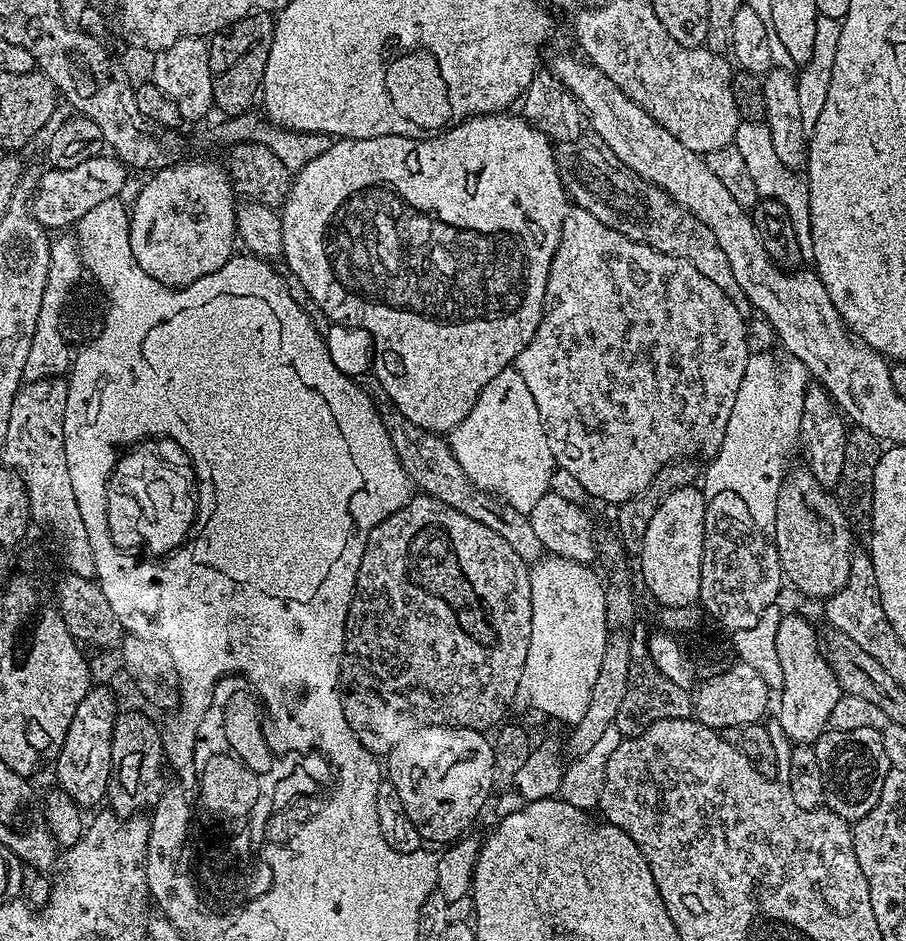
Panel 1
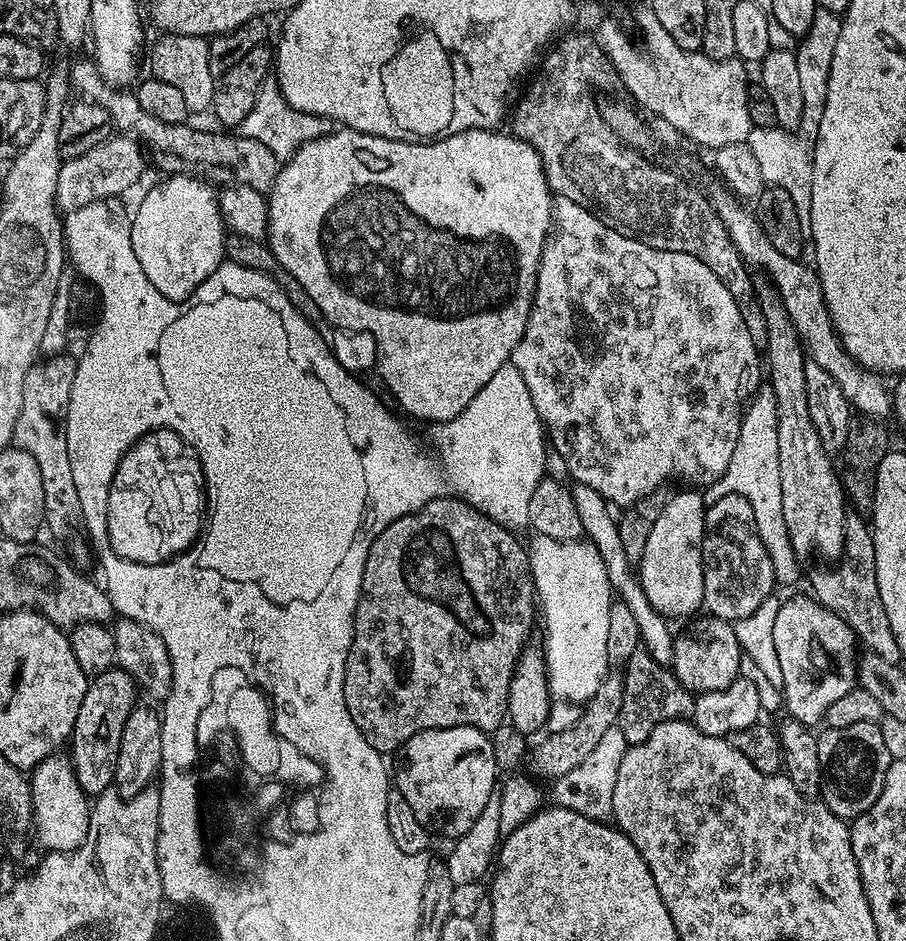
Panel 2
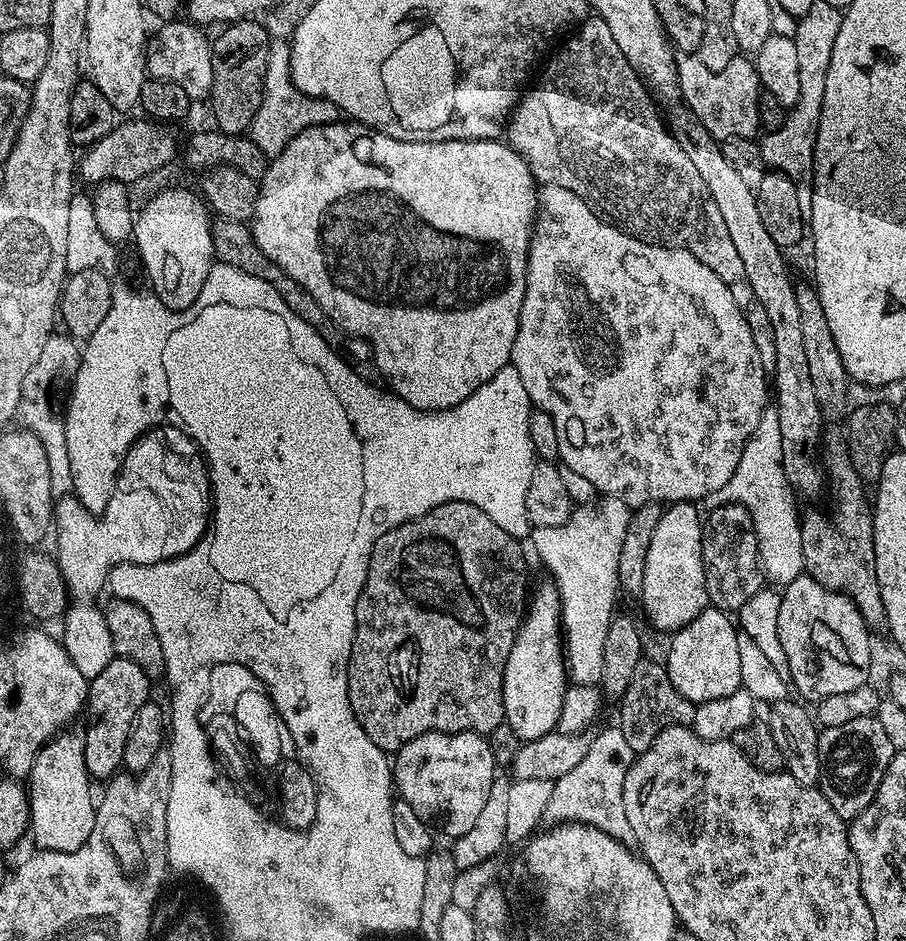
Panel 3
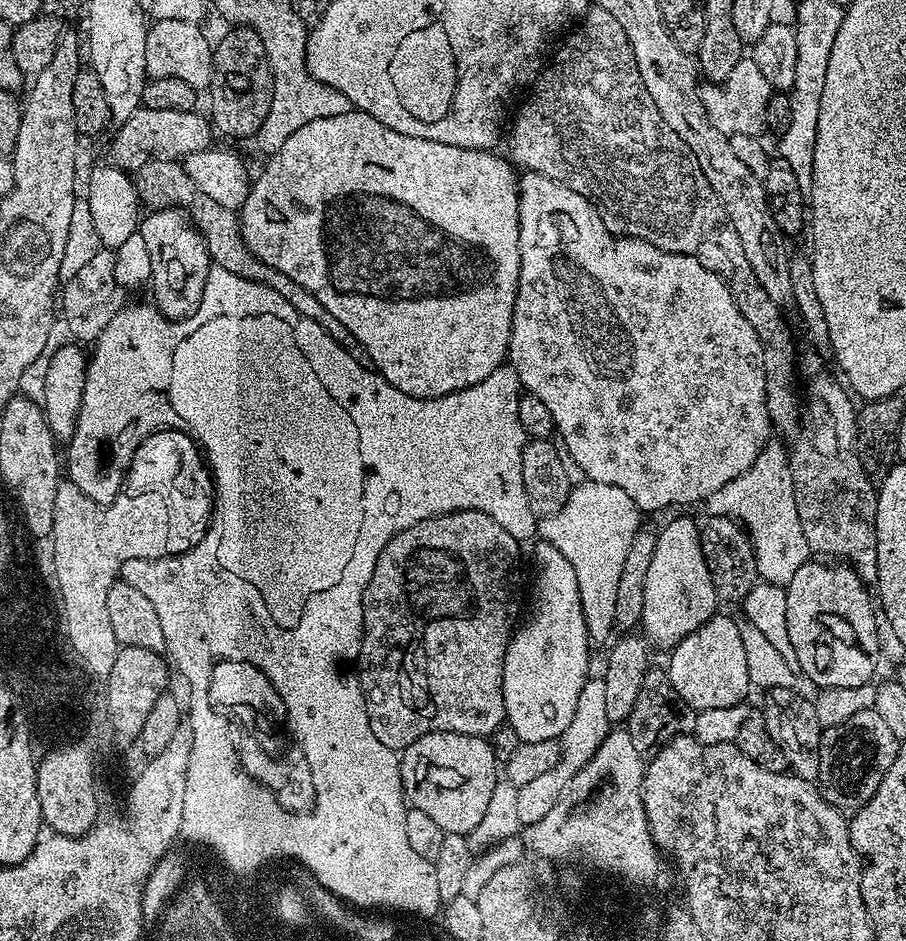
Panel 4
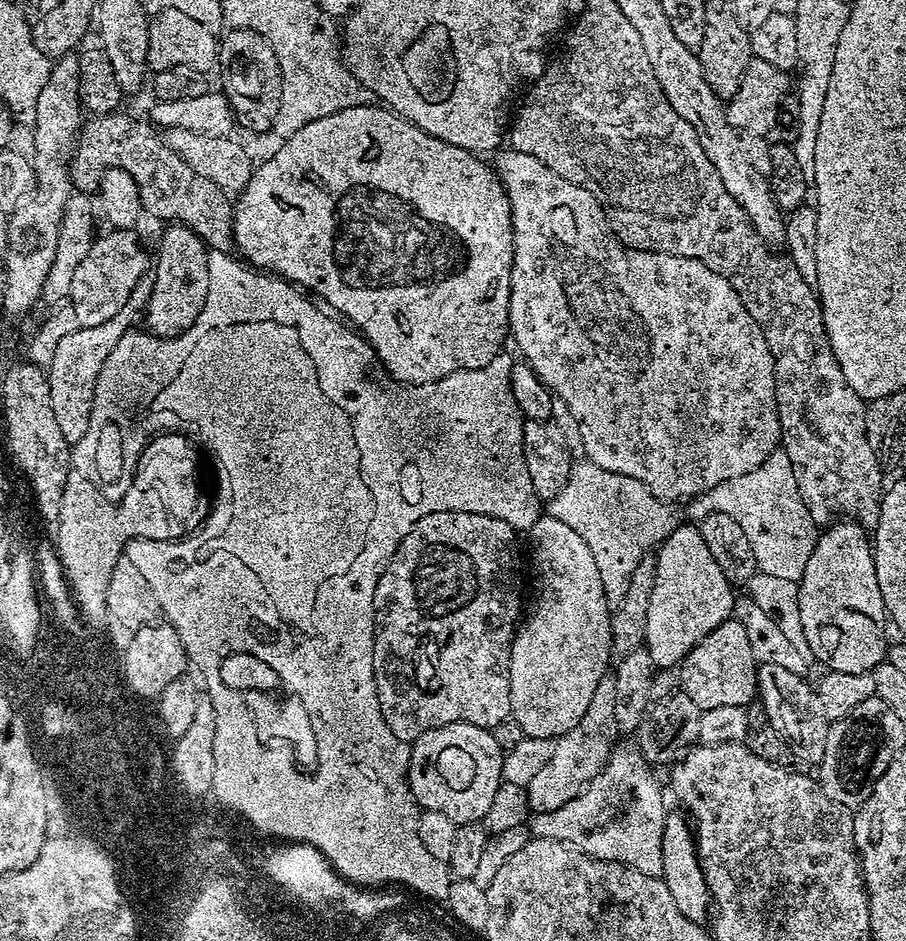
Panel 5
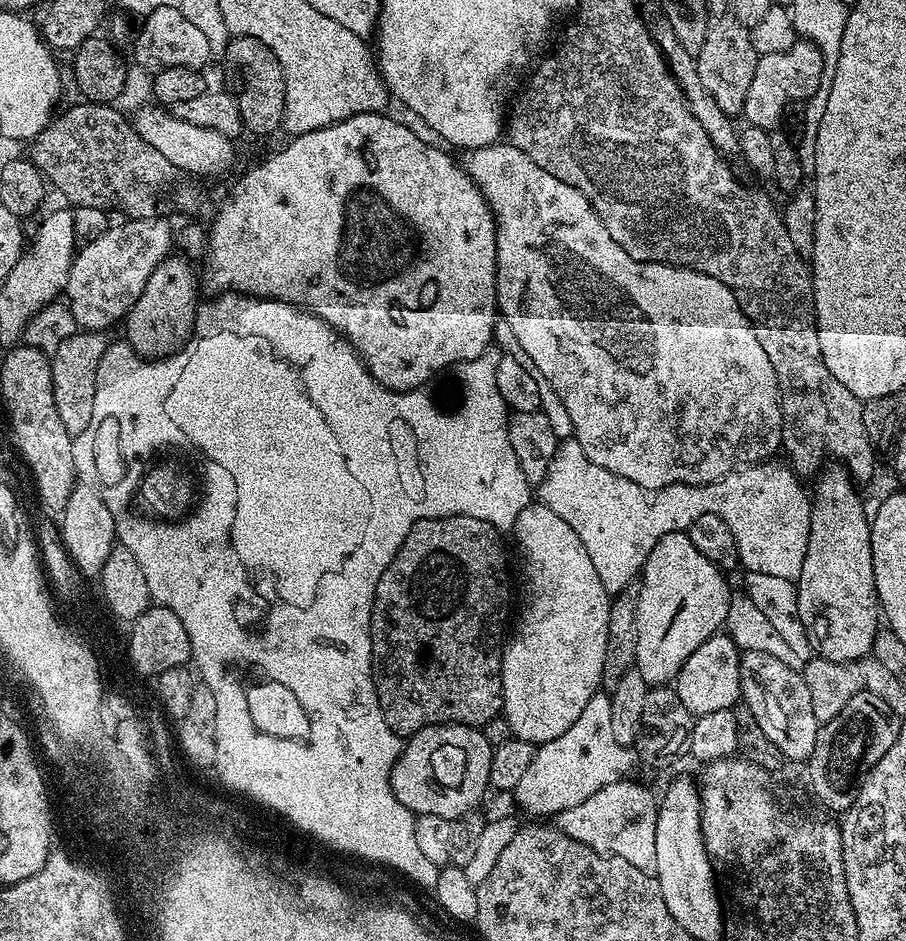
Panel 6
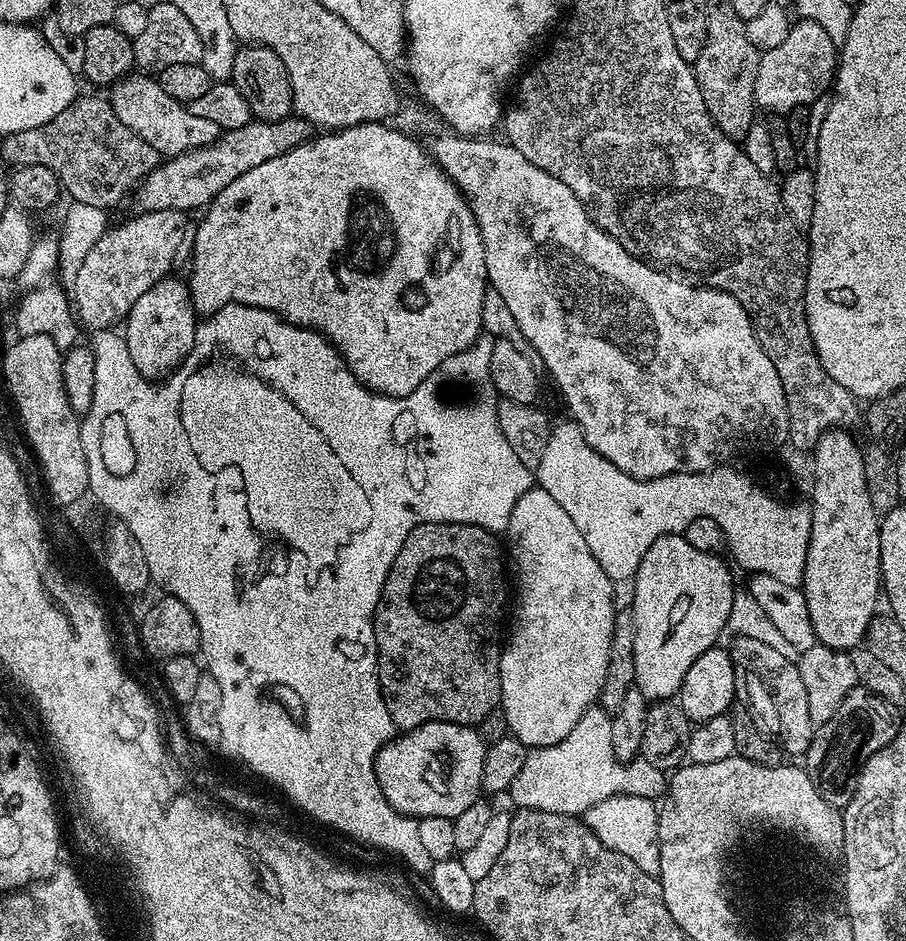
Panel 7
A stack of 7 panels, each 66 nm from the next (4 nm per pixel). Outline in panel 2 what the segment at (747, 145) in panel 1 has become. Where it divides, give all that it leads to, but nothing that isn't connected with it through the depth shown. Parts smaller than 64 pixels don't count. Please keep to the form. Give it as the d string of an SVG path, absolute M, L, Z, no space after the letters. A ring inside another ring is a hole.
M803 122L795 130L783 130L778 126L772 128L753 127L746 143L758 163L758 168L767 185L786 190L797 207L798 218L802 228L810 230L810 198L812 197L813 178L813 148L816 145L817 134L804 132Z

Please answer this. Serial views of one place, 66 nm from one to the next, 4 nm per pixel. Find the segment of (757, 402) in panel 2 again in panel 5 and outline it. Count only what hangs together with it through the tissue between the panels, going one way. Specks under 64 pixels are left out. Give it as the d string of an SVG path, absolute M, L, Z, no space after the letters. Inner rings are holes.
M782 450L772 452L770 458L766 458L762 466L750 470L750 474L730 478L730 482L722 482L722 486L714 486L714 490L692 497L686 508L687 519L692 522L699 522L712 512L734 518L749 543L757 572L770 574L773 578L799 581L806 570L806 562L810 562L817 533L800 502L794 470L790 470L790 458L786 458Z

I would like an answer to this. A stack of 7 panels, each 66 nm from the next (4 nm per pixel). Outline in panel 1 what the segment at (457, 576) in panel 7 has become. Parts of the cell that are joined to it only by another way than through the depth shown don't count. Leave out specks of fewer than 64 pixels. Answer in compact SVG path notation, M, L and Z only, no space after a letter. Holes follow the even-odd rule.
M423 494L413 495L408 503L401 506L394 514L390 514L381 524L374 526L374 530L366 542L366 550L362 554L362 566L358 566L356 593L354 594L352 605L348 611L348 626L343 629L342 632L342 651L340 653L340 701L342 702L342 710L344 711L346 722L352 728L353 734L362 742L362 746L374 754L387 754L392 752L394 746L398 746L398 742L402 742L402 738L406 738L406 734L414 734L414 730L422 730L432 724L434 726L446 726L447 728L469 728L475 732L483 733L487 733L489 731L488 728L493 727L492 729L495 729L497 725L507 717L504 715L507 714L508 707L511 706L512 700L514 704L514 701L517 699L520 690L520 679L522 678L524 667L526 666L526 654L530 650L531 625L532 599L530 598L529 561L518 558L518 553L510 547L510 542L506 542L506 538L502 538L502 534L494 534L494 530L490 530L490 526L482 526L482 522L474 522L474 518L466 518L466 514L462 514L442 502L438 502L432 496Z

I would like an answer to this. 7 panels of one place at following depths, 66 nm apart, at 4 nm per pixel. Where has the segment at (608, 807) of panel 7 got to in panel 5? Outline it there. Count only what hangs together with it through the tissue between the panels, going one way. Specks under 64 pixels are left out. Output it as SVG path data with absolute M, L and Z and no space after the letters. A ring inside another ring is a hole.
M617 743L600 773L576 797L548 812L533 813L526 825L531 837L573 847L593 860L614 860L646 876L660 876L664 837L664 800L652 781L639 748Z

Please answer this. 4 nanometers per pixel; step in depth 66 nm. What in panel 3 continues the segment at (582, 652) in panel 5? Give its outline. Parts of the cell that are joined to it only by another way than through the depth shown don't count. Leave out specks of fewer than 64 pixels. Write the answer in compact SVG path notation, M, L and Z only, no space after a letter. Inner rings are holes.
M547 583L531 593L526 615L514 638L514 650L510 650L510 658L506 658L504 719L521 742L557 731L564 696L570 687L560 619L560 595L555 583Z

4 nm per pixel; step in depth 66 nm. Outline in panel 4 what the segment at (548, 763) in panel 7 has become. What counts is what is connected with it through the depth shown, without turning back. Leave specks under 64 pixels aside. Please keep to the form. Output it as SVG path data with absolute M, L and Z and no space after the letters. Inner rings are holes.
M589 677L578 696L578 705L574 719L561 736L559 762L545 774L542 774L541 777L534 778L526 786L518 789L516 812L521 825L525 826L538 822L553 808L554 804L559 800L559 796L561 796L567 782L594 756L598 750L598 746L607 738L611 728L612 723L607 717L606 711L606 684L603 677Z

